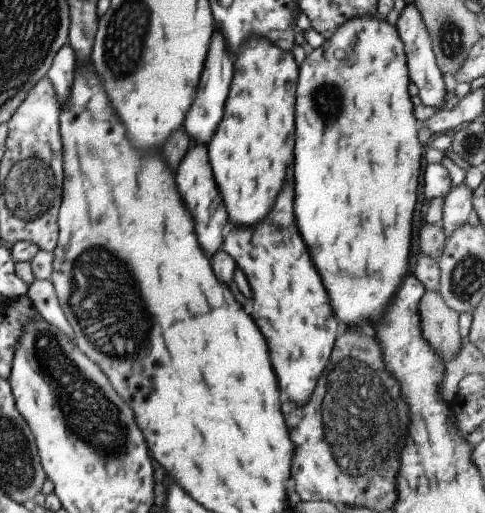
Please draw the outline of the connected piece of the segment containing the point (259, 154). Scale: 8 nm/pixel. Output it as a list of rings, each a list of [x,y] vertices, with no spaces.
[[[250,36],[238,50],[234,62],[234,78],[230,84],[230,94],[224,106],[224,116],[216,128],[210,144],[208,156],[214,170],[214,180],[224,196],[230,222],[244,224],[246,228],[264,222],[274,206],[274,200],[284,184],[286,168],[294,162],[294,104],[296,102],[299,66],[294,61],[293,52],[278,48],[274,42],[258,36]]]

